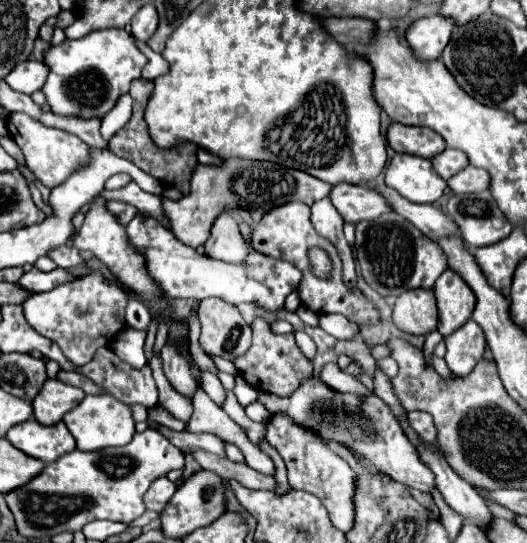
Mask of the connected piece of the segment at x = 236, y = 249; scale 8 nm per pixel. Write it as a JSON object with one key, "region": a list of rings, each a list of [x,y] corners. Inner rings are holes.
{"region":[[[223,212],[213,228],[211,236],[205,242],[205,254],[229,264],[243,264],[249,254],[249,244],[243,238],[237,222],[229,212]]]}

